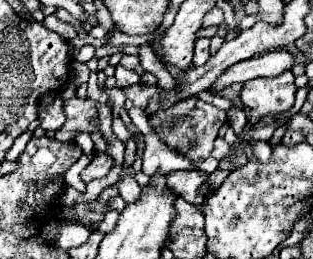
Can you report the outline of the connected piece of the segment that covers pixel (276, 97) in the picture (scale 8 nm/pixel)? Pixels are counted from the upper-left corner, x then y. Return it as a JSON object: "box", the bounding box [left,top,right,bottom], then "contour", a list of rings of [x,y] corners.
{"box":[241,71,295,123],"contour":[[[291,71],[281,73],[279,77],[253,79],[247,81],[241,89],[241,103],[251,111],[251,123],[257,123],[267,113],[289,111],[295,101],[295,77]]]}

